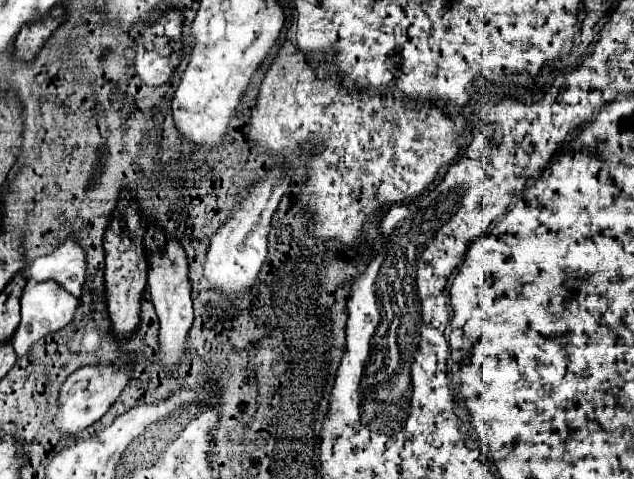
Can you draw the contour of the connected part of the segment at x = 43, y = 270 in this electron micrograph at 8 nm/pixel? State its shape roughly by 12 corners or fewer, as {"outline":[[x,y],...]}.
{"outline":[[68,239],[30,263],[30,279],[60,281],[82,297],[86,253]]}

